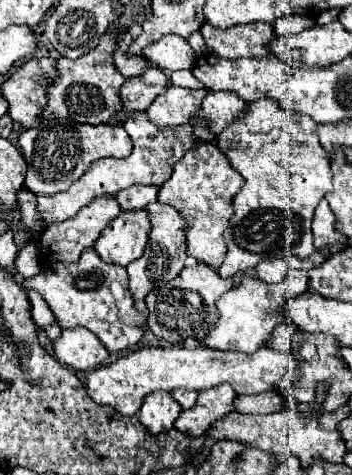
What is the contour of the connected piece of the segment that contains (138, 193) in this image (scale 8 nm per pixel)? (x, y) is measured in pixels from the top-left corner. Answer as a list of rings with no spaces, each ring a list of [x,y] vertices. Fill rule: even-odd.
[[[131,186],[129,190],[121,190],[121,194],[117,194],[117,202],[123,212],[135,212],[143,210],[149,202],[155,202],[157,192],[159,188],[153,186]]]

